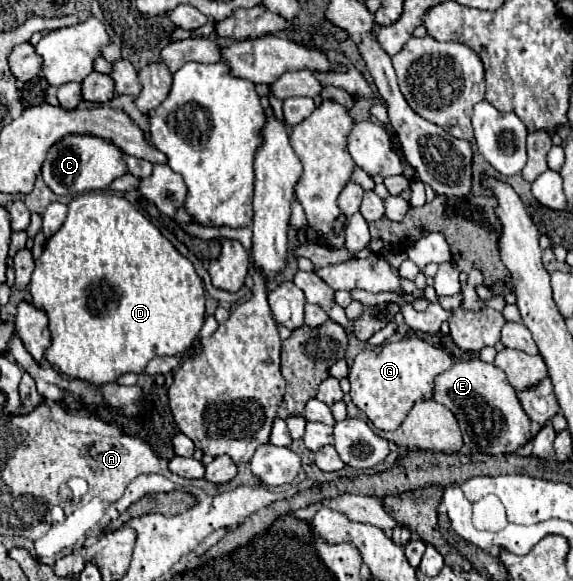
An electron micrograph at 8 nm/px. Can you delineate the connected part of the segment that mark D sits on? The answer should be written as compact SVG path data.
M83 194L69 204L67 218L65 218L63 226L59 228L57 234L53 234L49 238L41 258L35 262L35 272L33 272L31 282L29 282L29 292L31 292L31 298L33 298L33 306L43 310L49 318L51 346L47 348L45 358L53 366L57 366L61 374L65 374L69 378L85 380L93 386L105 386L107 382L115 382L115 378L125 374L125 372L141 374L143 368L147 366L147 362L155 356L181 356L187 348L191 348L191 344L199 336L199 330L201 330L203 320L205 320L205 290L203 290L203 282L197 276L193 264L185 256L181 256L173 248L173 244L143 214L139 214L125 198L119 198L119 196L113 196L113 194L111 196Z

